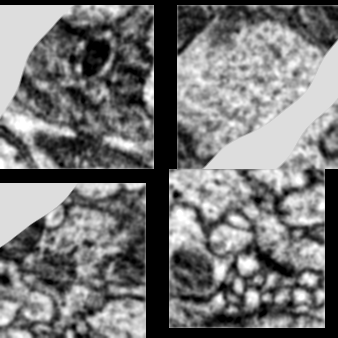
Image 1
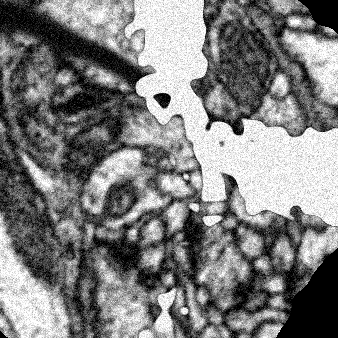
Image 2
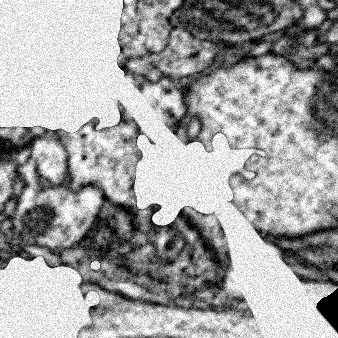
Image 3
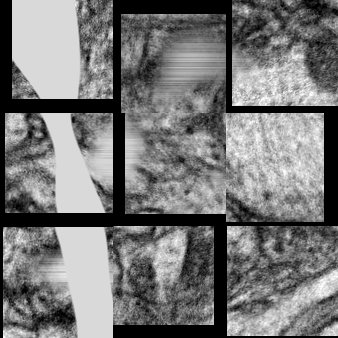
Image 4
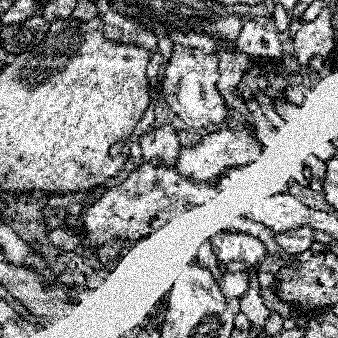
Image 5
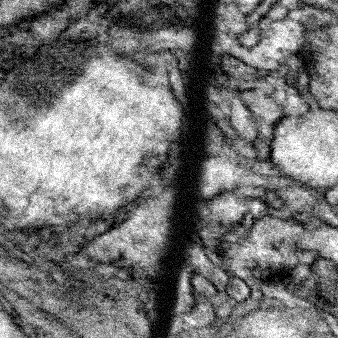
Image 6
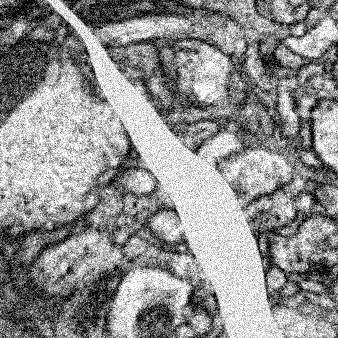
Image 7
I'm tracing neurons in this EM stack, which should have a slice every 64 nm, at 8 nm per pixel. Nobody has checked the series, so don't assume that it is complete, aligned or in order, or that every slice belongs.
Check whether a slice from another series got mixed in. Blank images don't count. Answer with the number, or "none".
none

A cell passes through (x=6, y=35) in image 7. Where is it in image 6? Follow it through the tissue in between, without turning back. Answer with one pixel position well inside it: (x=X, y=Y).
(x=48, y=27)

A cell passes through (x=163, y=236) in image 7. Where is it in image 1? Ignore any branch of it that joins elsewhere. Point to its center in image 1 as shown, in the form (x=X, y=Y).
(x=224, y=239)

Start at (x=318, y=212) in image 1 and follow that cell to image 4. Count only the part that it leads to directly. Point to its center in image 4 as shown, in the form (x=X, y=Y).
(x=38, y=189)

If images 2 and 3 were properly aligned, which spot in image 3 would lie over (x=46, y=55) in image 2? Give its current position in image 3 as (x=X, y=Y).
(x=213, y=252)

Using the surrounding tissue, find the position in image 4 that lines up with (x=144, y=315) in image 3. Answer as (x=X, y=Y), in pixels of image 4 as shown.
(x=285, y=302)

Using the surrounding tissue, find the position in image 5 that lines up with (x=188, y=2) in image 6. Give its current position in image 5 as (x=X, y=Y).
(x=194, y=1)

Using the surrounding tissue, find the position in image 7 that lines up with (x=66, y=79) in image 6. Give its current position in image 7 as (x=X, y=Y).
(x=30, y=82)

